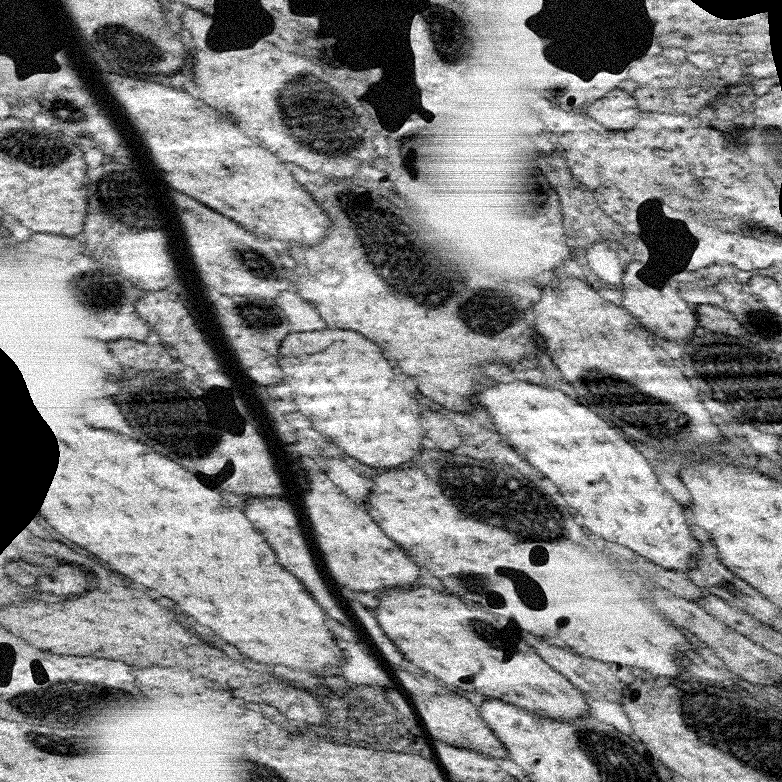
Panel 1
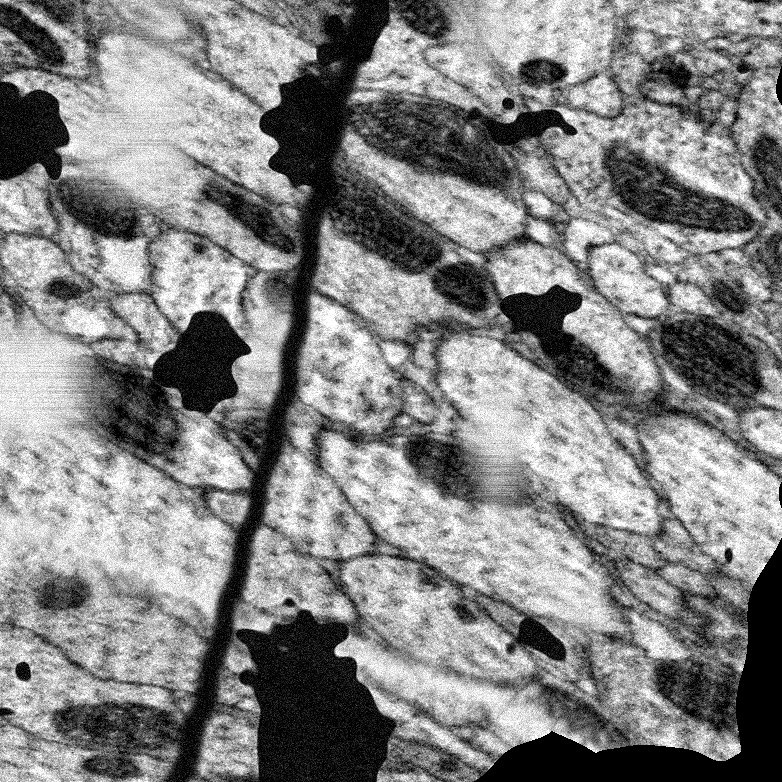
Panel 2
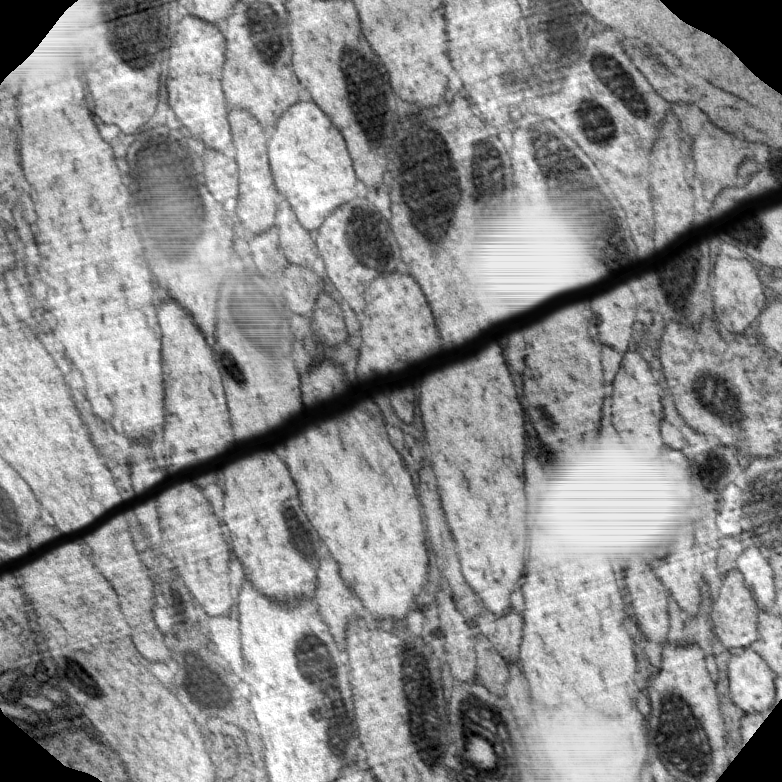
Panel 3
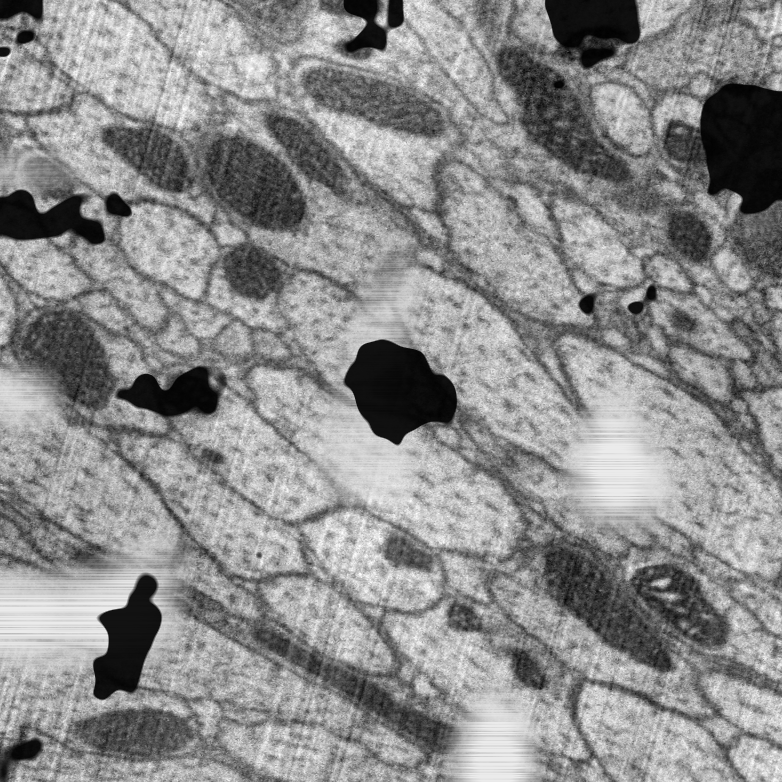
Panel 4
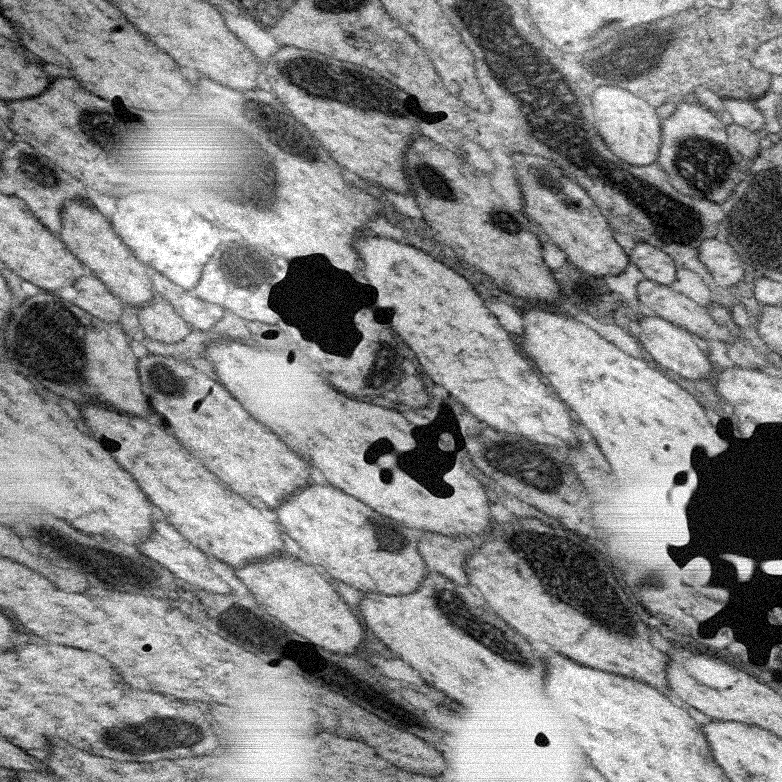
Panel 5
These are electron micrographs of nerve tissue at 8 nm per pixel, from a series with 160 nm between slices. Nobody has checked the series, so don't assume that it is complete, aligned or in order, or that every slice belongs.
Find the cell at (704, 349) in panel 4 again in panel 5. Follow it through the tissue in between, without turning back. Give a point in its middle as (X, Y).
(672, 307)

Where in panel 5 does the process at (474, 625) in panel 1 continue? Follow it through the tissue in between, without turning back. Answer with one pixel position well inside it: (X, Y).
(349, 541)

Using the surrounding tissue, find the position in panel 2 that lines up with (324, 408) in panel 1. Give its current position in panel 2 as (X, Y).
(310, 385)

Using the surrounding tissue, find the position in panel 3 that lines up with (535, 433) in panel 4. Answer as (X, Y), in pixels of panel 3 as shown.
(467, 495)

